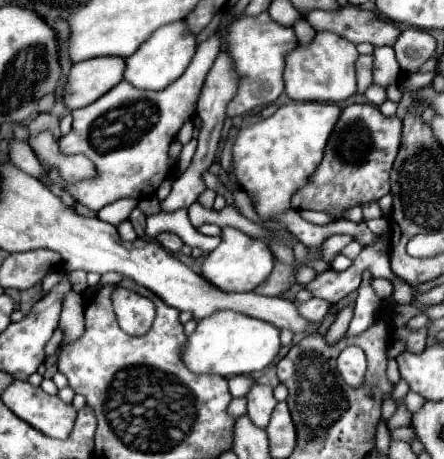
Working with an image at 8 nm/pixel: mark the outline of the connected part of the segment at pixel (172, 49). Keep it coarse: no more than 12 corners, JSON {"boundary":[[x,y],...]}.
{"boundary":[[184,21],[156,29],[126,59],[124,81],[162,91],[196,53]]}

